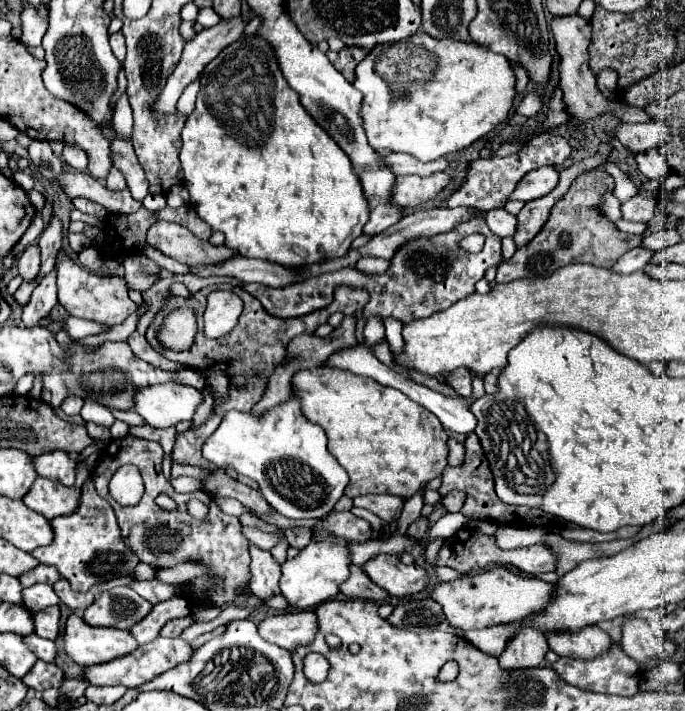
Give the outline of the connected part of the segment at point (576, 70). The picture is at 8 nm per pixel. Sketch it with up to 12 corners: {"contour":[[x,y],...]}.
{"contour":[[552,17],[560,87],[572,123],[612,113],[626,123],[644,109],[606,99],[588,67],[590,21]]}

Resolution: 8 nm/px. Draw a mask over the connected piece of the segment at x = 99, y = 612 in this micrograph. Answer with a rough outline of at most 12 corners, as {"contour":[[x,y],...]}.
{"contour":[[114,587],[84,611],[92,627],[130,629],[152,603],[130,587]]}

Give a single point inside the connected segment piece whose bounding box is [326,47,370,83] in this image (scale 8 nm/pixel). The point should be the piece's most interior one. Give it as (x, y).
(345, 61)

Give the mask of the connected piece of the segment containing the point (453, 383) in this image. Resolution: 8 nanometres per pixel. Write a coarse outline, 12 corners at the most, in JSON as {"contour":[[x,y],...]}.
{"contour":[[464,367],[446,382],[461,396],[472,393],[472,377]]}

